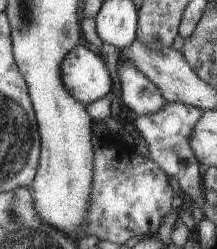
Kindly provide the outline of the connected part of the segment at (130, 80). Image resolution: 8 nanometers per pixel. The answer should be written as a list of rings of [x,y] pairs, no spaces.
[[[118,62],[118,79],[120,80],[120,97],[124,106],[136,115],[148,115],[158,111],[166,102],[162,99],[159,89],[150,83],[130,64]]]

